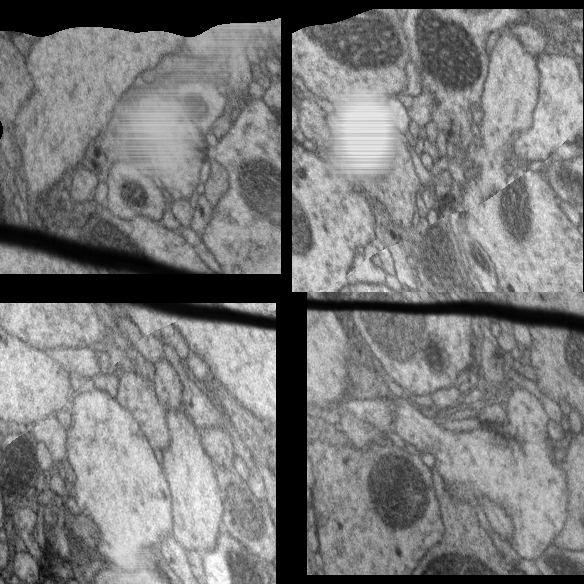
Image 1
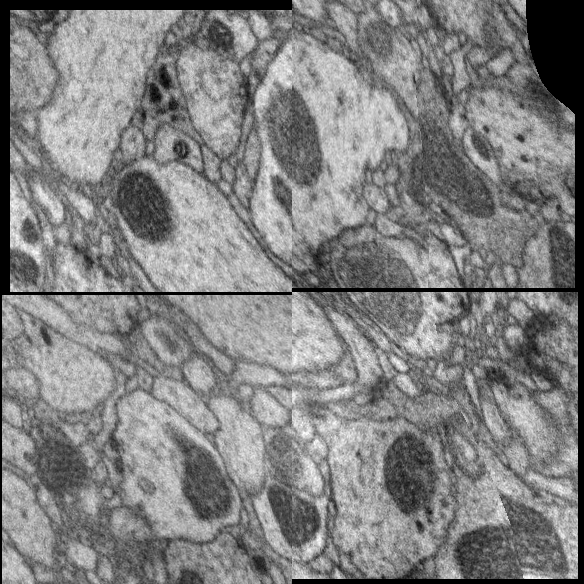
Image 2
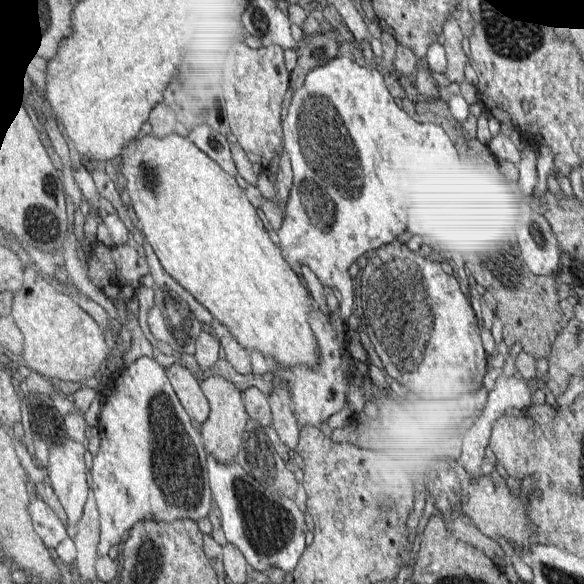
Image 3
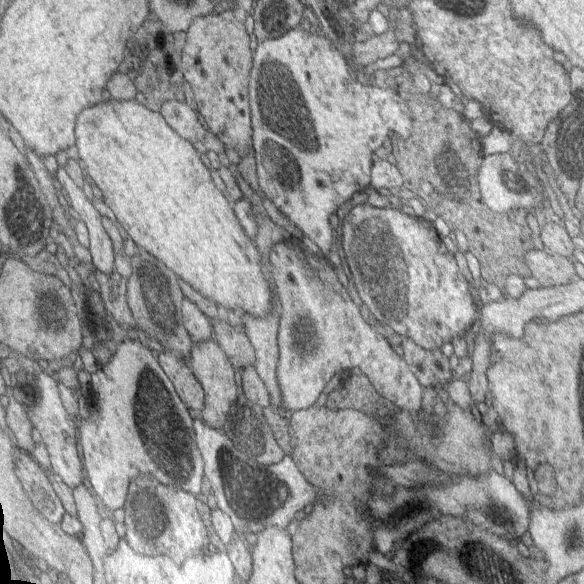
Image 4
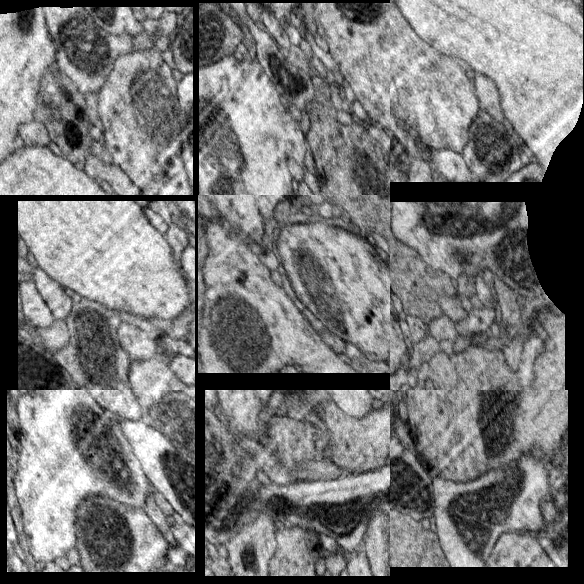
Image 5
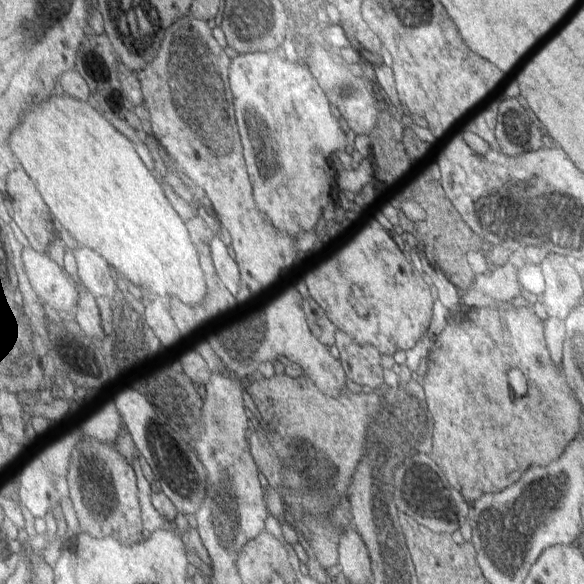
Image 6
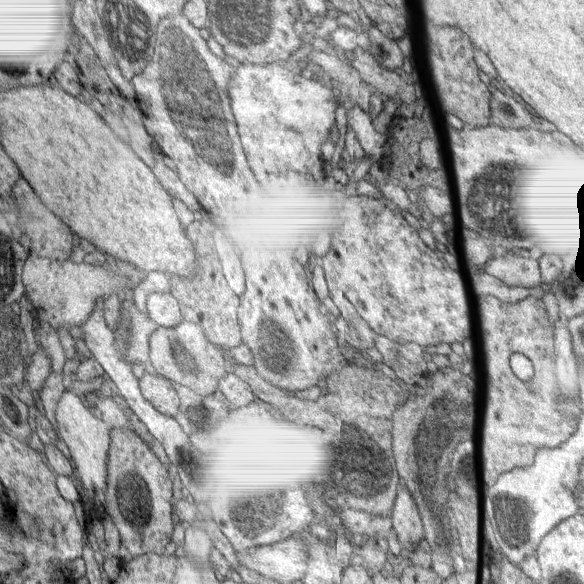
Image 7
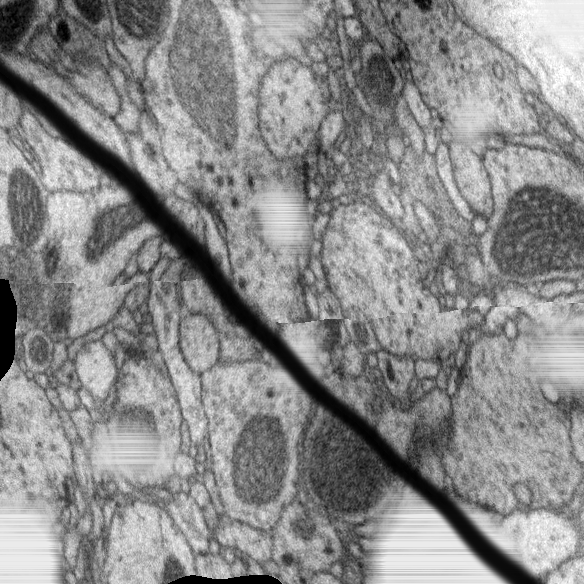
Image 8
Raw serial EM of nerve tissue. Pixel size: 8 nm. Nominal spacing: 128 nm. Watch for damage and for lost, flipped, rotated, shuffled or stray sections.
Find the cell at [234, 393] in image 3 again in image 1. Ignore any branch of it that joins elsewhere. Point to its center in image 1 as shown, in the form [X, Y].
[190, 474]

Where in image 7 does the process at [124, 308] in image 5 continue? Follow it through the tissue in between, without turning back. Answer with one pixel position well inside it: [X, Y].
[84, 170]

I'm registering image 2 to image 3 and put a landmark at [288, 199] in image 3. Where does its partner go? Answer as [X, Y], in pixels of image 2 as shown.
[253, 192]

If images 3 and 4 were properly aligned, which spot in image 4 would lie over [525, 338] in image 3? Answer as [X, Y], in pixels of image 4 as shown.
[503, 274]

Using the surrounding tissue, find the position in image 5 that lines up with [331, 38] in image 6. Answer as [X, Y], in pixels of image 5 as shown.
[276, 38]

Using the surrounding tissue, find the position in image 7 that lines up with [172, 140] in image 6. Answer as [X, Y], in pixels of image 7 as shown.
[182, 150]

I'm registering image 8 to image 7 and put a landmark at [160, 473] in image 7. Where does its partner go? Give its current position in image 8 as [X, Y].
[177, 430]

